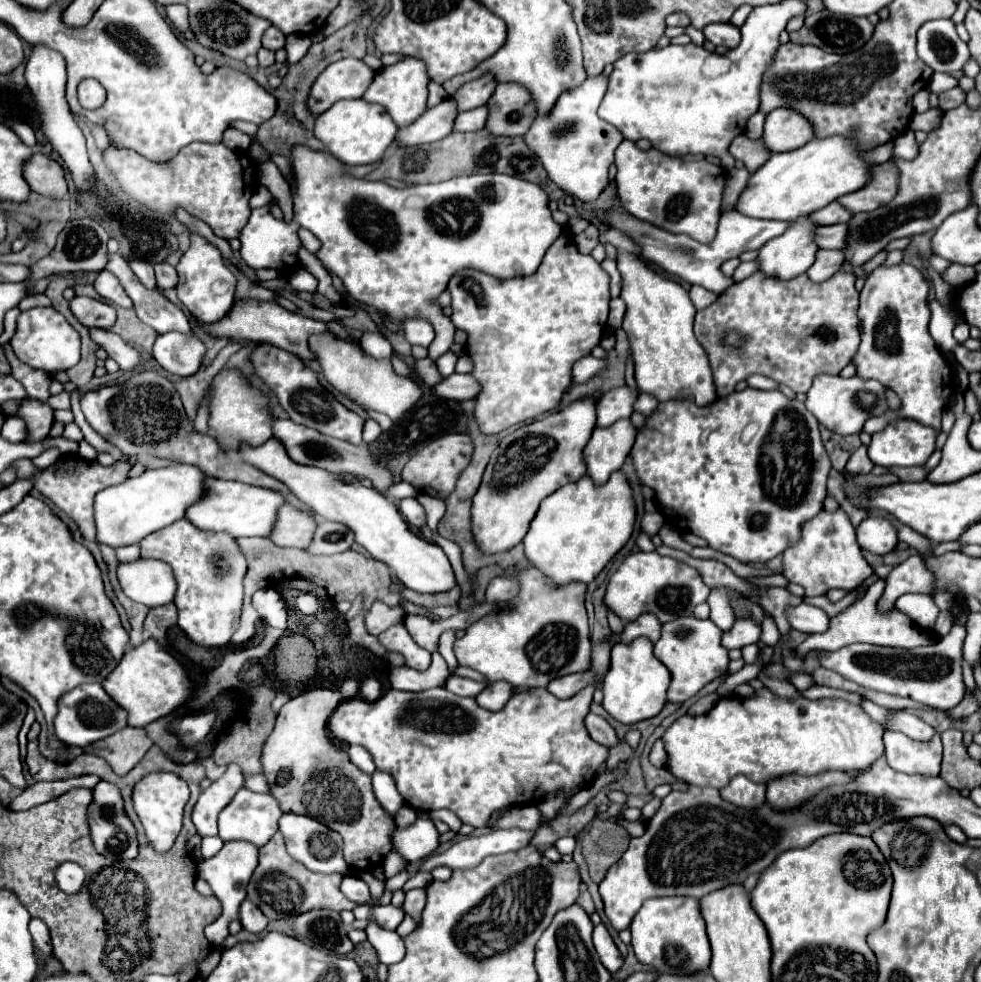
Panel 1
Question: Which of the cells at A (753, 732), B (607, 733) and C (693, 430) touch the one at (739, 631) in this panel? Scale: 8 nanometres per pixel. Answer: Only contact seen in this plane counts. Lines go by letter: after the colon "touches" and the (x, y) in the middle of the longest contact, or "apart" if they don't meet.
A: apart
B: apart
C: apart

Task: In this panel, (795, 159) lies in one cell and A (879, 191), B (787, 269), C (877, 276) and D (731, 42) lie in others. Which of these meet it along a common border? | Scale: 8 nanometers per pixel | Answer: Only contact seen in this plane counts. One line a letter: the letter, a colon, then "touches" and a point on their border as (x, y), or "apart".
A: touches (857, 188)
B: touches (799, 218)
C: apart
D: apart

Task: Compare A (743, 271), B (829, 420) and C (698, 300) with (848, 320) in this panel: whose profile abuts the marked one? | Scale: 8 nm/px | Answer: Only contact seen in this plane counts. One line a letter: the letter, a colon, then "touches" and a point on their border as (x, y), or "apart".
A: touches (746, 277)
B: touches (820, 375)
C: touches (709, 304)

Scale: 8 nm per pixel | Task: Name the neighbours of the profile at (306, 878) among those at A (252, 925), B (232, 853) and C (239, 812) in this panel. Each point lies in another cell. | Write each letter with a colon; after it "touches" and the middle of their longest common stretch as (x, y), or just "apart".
A: touches (259, 909)
B: touches (252, 873)
C: touches (268, 841)

